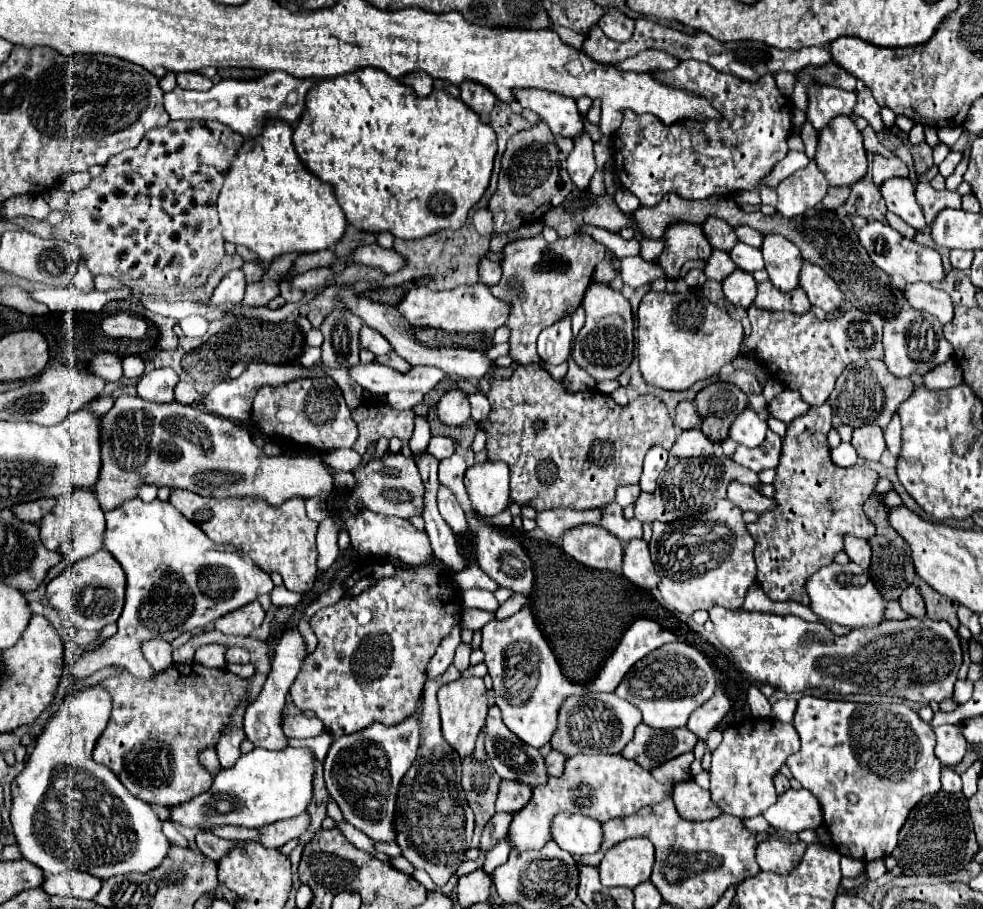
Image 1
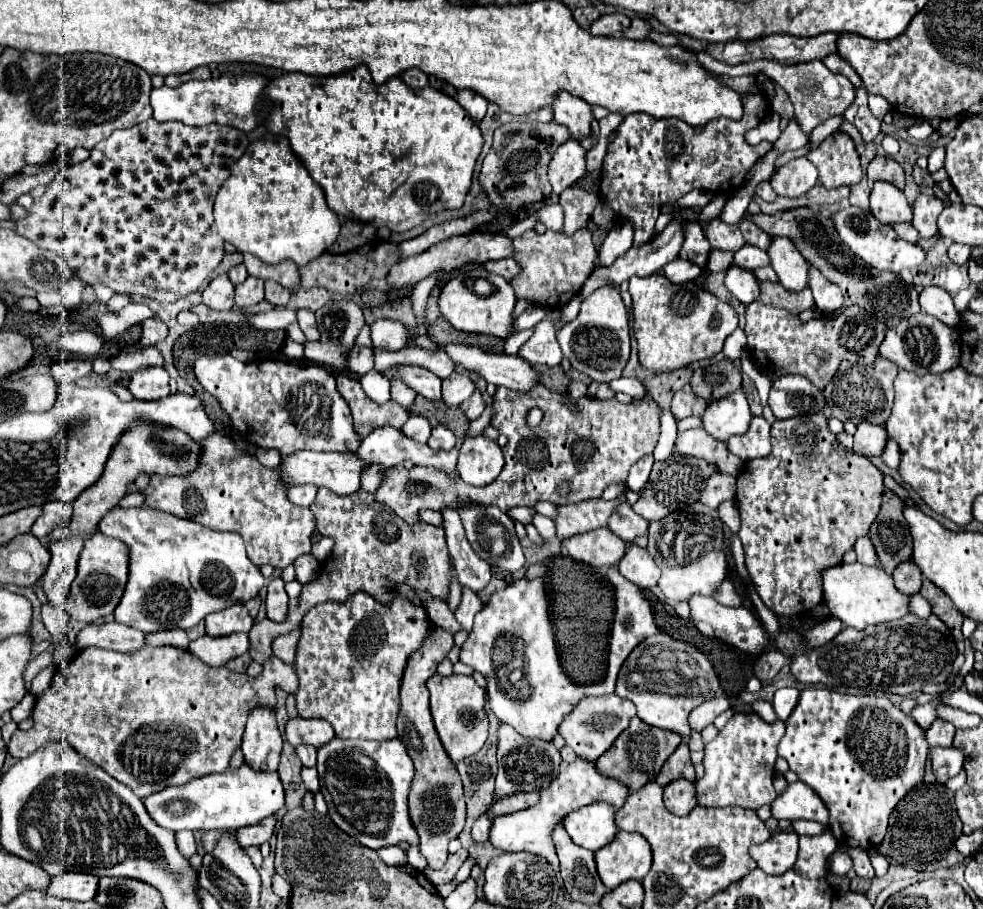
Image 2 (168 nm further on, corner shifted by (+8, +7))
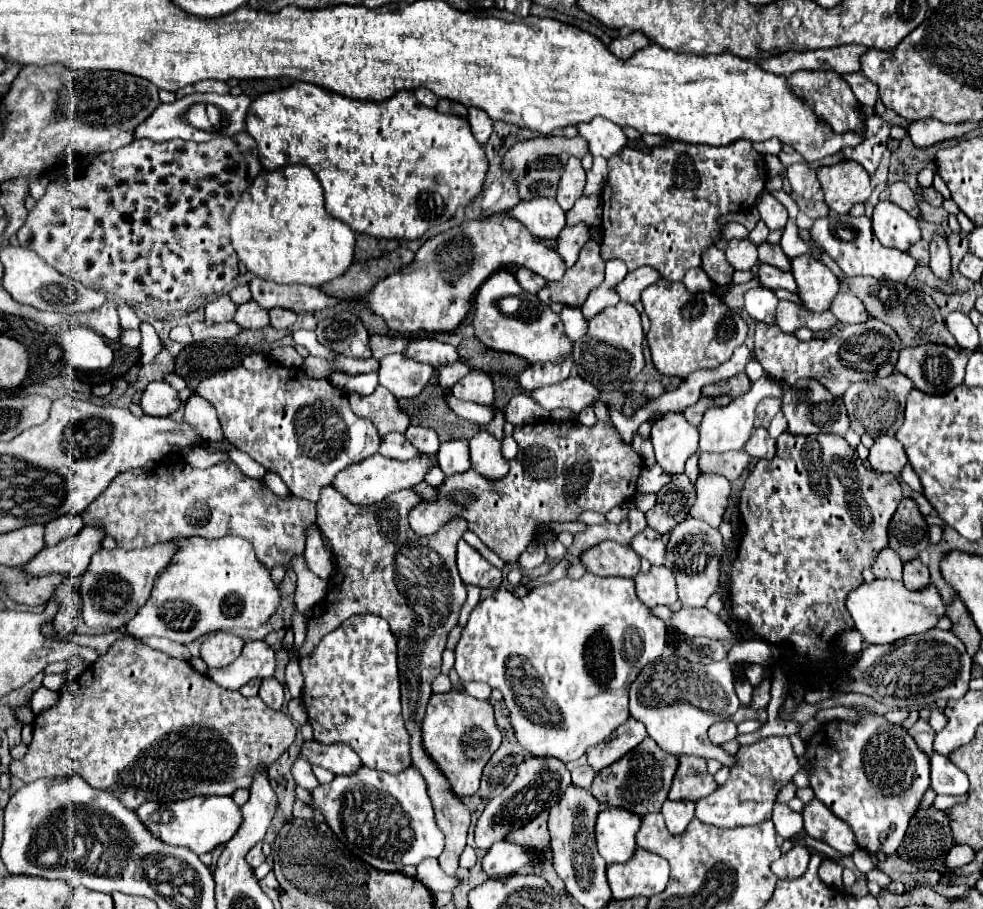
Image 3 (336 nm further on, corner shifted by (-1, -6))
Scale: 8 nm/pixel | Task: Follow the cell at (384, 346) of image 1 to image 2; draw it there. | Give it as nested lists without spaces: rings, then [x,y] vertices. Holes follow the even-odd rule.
[[[377,320],[371,324],[371,340],[375,348],[401,350],[407,346],[409,328],[399,320]]]

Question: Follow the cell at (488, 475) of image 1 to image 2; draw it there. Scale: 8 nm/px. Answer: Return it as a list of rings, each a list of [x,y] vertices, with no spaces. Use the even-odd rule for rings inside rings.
[[[483,434],[465,436],[459,448],[457,472],[459,476],[473,486],[491,484],[503,468],[503,452],[499,444]]]

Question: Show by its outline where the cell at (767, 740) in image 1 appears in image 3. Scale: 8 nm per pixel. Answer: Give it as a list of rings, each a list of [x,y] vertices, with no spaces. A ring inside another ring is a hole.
[[[766,737],[756,741],[754,745],[740,747],[734,759],[736,763],[730,767],[728,781],[722,787],[718,787],[712,795],[696,803],[696,817],[706,825],[760,825],[762,821],[772,819],[772,809],[778,791],[786,783],[790,783],[794,773],[800,769],[788,737]]]

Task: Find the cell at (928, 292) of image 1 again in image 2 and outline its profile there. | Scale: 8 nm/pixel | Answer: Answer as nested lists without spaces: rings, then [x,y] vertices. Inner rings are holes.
[[[927,286],[919,294],[921,310],[935,316],[947,326],[957,326],[961,322],[961,314],[953,304],[953,298],[939,286]]]

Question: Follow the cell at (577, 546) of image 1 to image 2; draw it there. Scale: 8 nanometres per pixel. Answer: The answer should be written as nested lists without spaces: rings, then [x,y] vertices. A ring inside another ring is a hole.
[[[599,528],[589,534],[565,538],[563,550],[573,560],[589,566],[615,566],[623,558],[627,544],[619,540],[609,528]]]

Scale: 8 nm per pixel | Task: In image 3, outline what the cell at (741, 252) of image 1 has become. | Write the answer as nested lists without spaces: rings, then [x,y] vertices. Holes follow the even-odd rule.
[[[758,263],[758,273],[756,273],[758,281],[768,287],[768,289],[788,289],[788,291],[794,291],[796,293],[796,283],[794,283],[794,277],[790,273],[784,273],[772,265],[766,265],[766,263]]]

